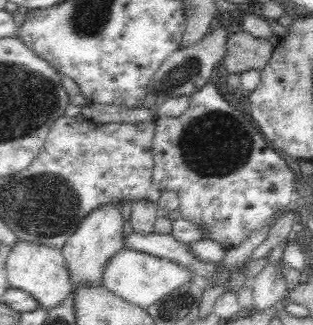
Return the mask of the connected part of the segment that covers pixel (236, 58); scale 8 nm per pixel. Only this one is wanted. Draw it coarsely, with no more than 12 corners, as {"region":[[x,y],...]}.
{"region":[[247,32],[227,38],[221,64],[241,75],[261,70],[276,46]]}

